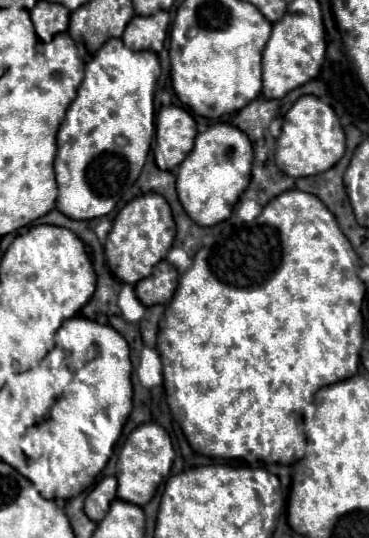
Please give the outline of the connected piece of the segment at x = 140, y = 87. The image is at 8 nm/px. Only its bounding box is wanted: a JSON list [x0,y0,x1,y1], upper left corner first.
[54,39,158,221]

